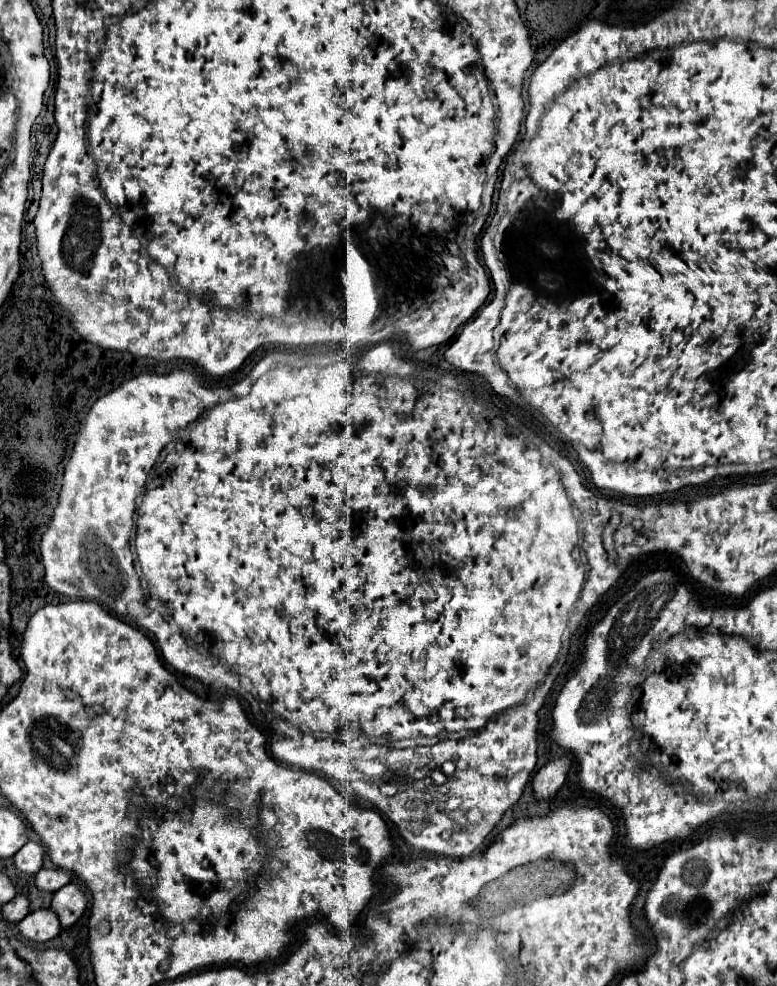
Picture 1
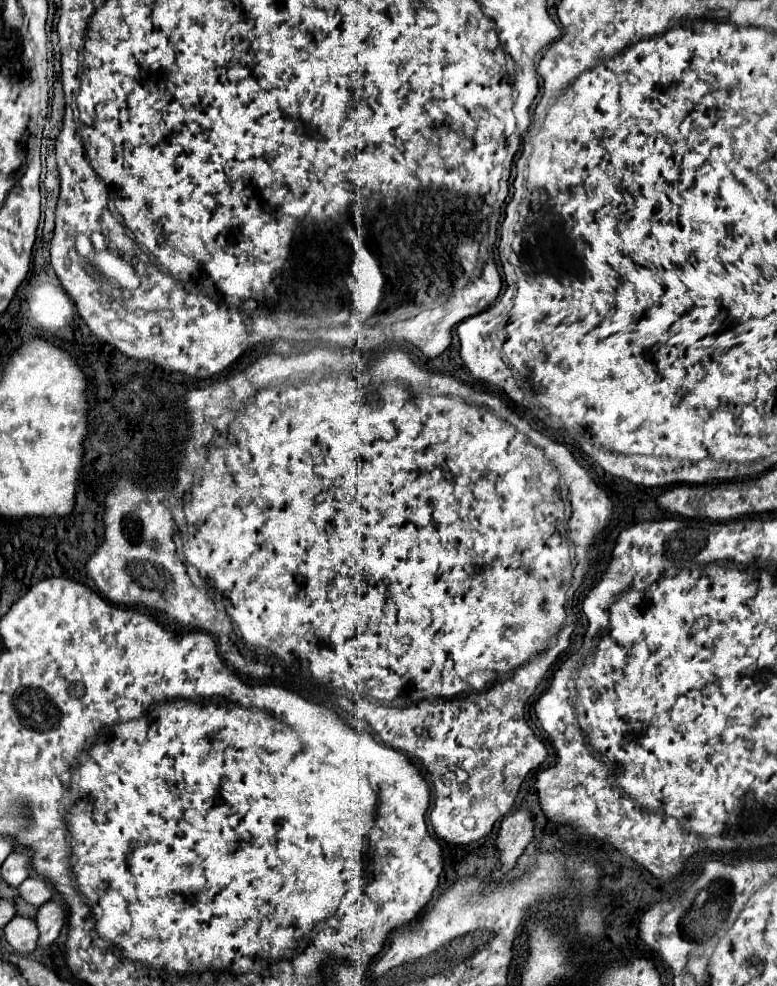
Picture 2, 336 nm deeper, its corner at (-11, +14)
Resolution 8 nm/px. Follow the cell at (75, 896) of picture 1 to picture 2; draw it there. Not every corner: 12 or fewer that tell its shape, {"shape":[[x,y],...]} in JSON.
{"shape":[[48,901],[38,909],[38,947],[48,947],[64,925],[64,907]]}

